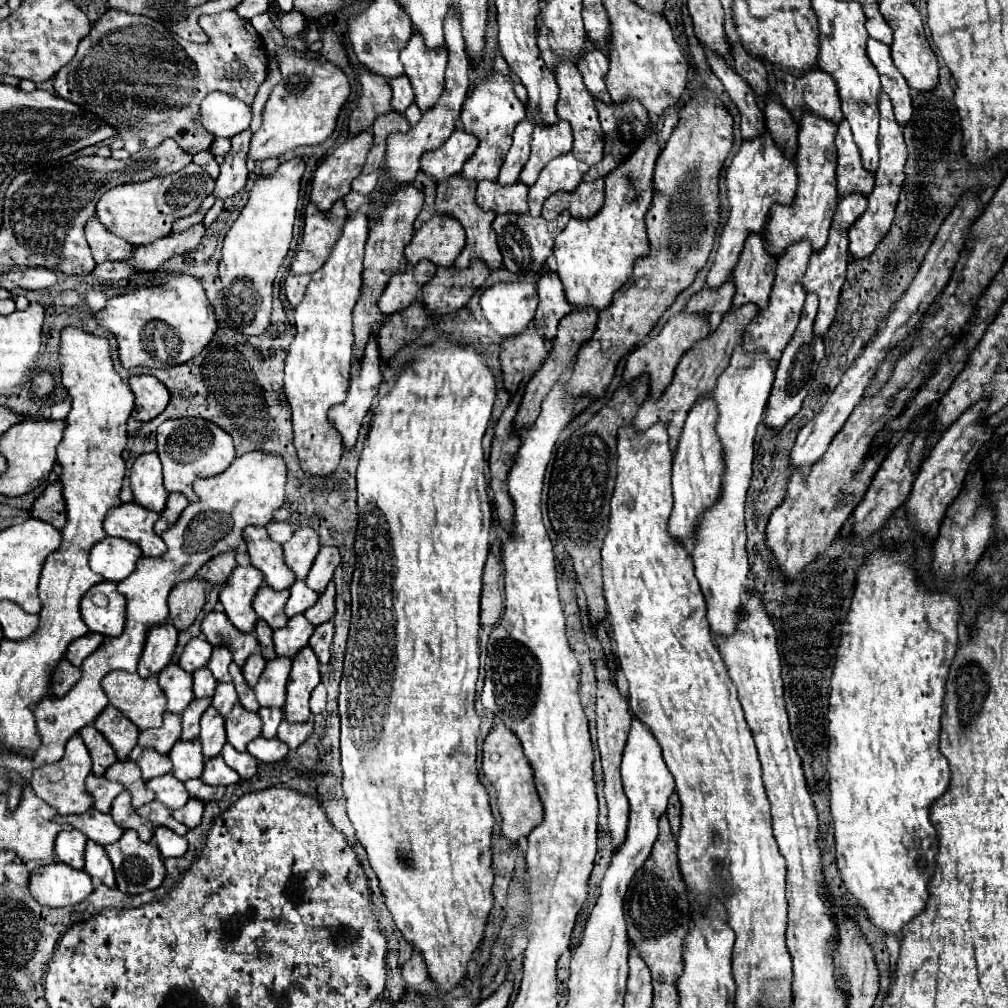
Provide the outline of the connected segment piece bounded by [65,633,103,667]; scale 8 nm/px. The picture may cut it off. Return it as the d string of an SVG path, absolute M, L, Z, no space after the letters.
M87 633L87 635L75 639L75 641L67 647L65 659L67 659L69 663L75 663L75 665L79 667L79 665L83 663L83 659L85 659L87 655L91 655L91 653L101 645L101 641L103 641L103 635L99 635L99 633Z

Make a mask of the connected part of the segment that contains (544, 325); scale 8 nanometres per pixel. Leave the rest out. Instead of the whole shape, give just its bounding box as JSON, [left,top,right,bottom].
[535,273,573,341]

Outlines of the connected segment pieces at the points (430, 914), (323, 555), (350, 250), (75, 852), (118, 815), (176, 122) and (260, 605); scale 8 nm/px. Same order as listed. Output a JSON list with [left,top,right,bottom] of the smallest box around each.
[[339,339,495,993],[305,547,339,593],[283,213,369,477],[55,829,87,869],[111,791,153,841],[55,7,267,155],[253,587,289,629]]

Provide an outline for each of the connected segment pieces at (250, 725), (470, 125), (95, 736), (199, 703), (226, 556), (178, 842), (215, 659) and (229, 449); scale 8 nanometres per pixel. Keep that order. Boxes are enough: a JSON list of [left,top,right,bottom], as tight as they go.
[[225,703,263,751],[461,71,525,181],[79,725,117,775],[181,699,211,739],[197,551,237,585],[153,827,187,857],[207,647,231,681],[157,419,235,501]]

